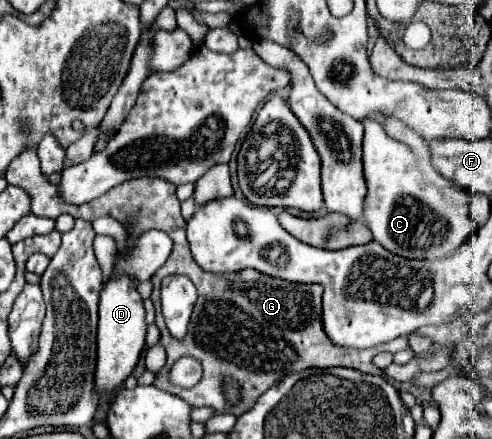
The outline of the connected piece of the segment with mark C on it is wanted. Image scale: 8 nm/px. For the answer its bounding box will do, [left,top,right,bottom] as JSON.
[362,119,474,259]

